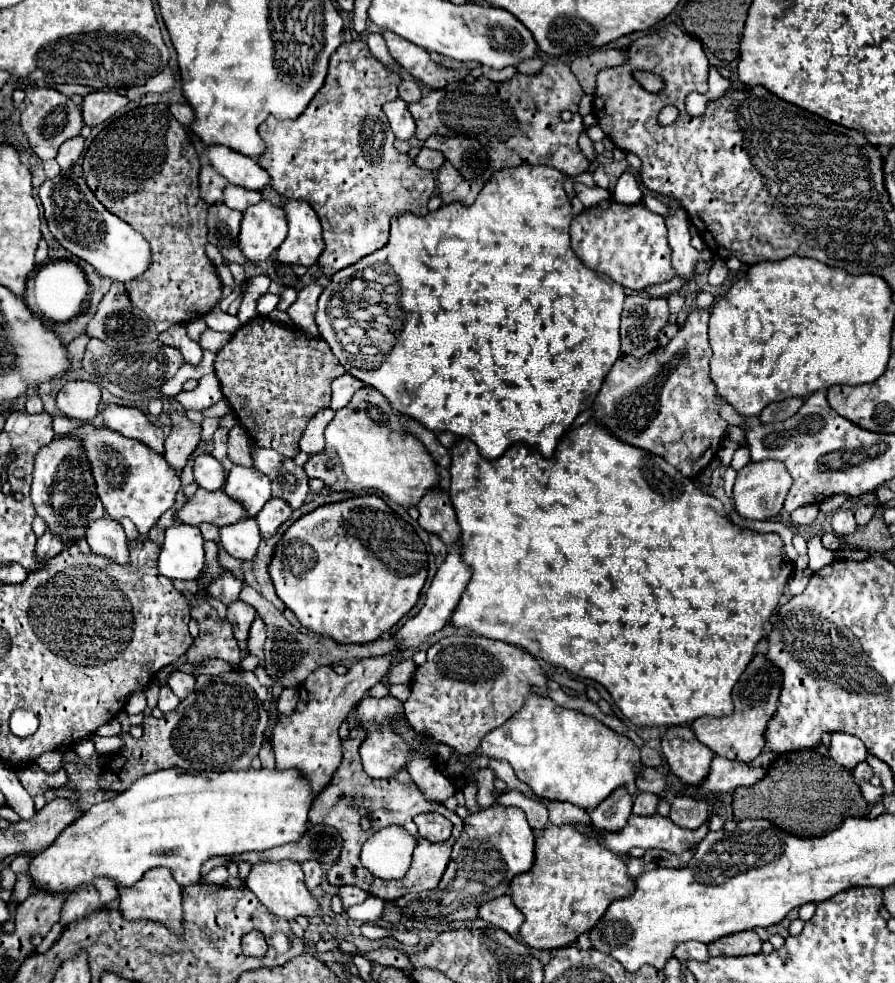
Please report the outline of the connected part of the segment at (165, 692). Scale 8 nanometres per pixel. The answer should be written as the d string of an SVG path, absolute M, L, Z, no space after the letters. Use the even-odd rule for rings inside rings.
M162 686L160 688L160 698L158 698L158 708L162 712L172 712L178 704L180 704L180 700L176 700L176 696L172 694L172 690L168 686Z

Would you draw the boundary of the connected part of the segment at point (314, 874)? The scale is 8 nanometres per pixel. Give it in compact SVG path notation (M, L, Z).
M308 860L308 864L302 864L302 870L304 870L304 884L308 886L308 890L312 890L312 888L316 888L320 882L322 882L322 876L324 876L324 872L322 872L322 868L320 868L320 864L316 864L314 860Z

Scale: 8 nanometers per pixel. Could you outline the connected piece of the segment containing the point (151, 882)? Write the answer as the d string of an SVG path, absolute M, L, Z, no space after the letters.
M166 868L148 870L138 884L118 886L120 914L126 920L152 920L166 924L168 928L182 932L182 888L172 880L172 874Z

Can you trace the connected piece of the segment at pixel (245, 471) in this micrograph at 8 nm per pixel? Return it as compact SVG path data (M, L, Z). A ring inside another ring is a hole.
M232 466L224 492L238 504L242 504L248 518L254 518L264 504L270 500L270 480L262 472L256 472L256 468L244 468L244 466Z

